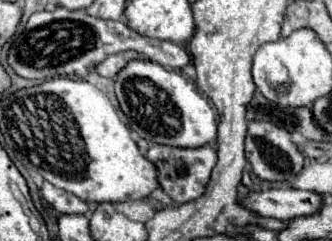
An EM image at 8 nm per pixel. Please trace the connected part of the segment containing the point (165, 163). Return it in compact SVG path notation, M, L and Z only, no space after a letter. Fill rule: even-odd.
M152 145L146 153L148 161L156 165L158 169L158 183L164 189L164 193L176 201L176 203L190 203L198 199L210 181L210 173L216 165L216 147L204 145L196 149L182 149L182 147L168 147L168 145Z

